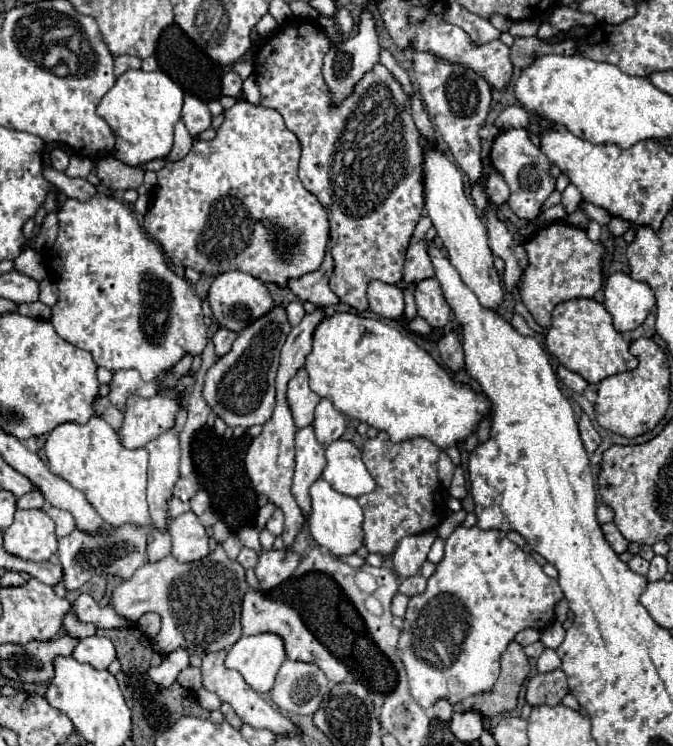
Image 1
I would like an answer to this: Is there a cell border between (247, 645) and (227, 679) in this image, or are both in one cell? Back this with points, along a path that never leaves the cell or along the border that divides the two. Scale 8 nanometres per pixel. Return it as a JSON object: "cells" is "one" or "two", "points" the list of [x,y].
{"cells":"two","points":[[227,651],[226,666],[232,670],[237,670],[246,681],[246,684],[258,692]]}

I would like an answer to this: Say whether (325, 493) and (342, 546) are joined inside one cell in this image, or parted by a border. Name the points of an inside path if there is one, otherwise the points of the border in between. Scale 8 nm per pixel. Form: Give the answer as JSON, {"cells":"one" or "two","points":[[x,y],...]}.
{"cells":"one","points":[[343,539]]}

